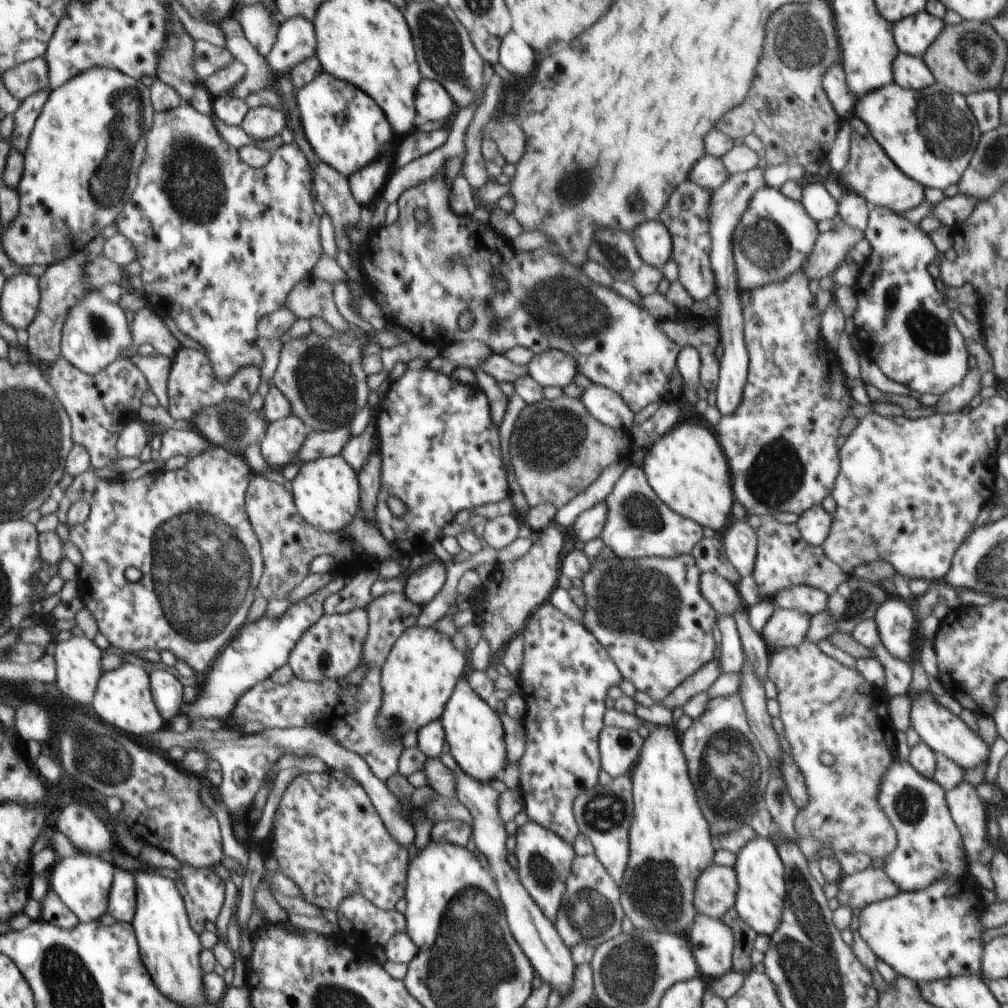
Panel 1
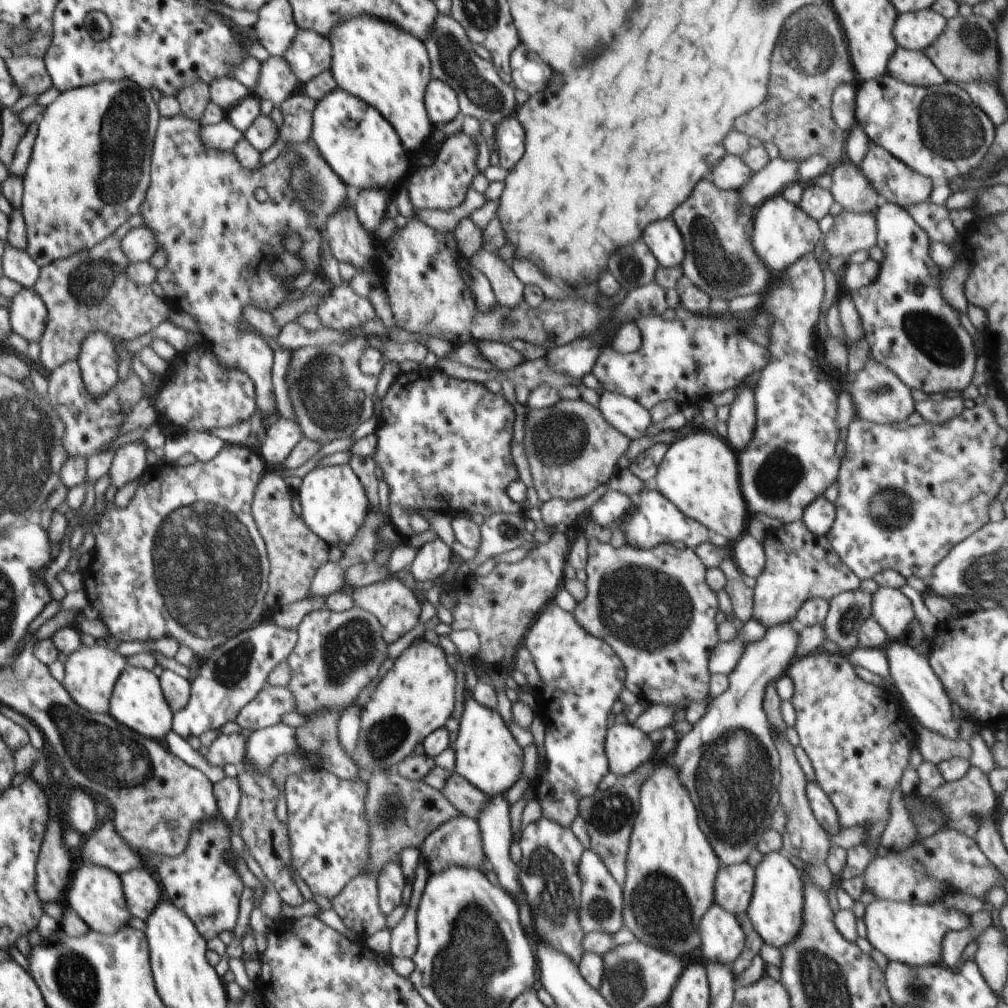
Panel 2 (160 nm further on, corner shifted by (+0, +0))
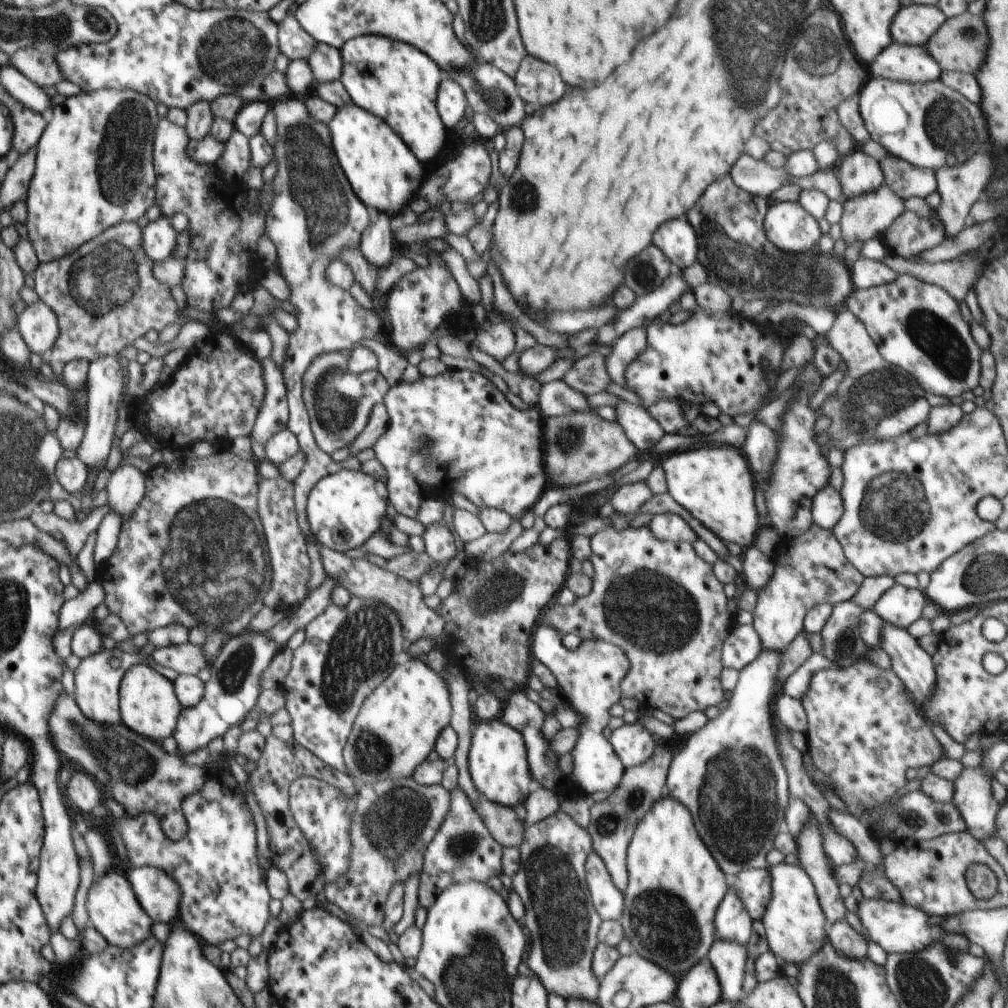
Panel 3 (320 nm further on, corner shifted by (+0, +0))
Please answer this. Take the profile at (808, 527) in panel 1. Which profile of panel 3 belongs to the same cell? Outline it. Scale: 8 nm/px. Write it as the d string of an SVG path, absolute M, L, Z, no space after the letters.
M830 484L815 494L811 506L814 524L825 529L833 529L843 512L841 492L835 490Z

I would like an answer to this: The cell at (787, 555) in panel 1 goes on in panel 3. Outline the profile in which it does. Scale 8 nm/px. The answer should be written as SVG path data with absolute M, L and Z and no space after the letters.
M816 524L793 539L780 536L771 560L775 564L774 574L771 581L758 591L757 603L752 610L752 625L764 651L782 652L804 632L805 614L811 608L822 603L835 605L850 601L865 579L846 558L833 529Z

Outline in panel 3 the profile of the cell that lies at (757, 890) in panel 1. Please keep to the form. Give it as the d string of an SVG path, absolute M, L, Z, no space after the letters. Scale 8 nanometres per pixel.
M783 862L770 868L770 872L773 894L761 919L765 926L769 950L780 962L799 967L827 942L827 920L815 886L804 867Z

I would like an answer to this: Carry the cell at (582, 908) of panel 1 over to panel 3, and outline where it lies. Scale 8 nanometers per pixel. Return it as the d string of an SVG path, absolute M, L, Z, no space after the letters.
M596 851L588 854L585 875L591 901L603 921L621 918L624 912L624 895L613 885L610 873Z

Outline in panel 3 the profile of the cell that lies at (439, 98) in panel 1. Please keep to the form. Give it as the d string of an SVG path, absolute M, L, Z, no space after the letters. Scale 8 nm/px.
M444 76L437 90L436 106L442 122L453 128L465 116L467 96L463 88L452 78Z

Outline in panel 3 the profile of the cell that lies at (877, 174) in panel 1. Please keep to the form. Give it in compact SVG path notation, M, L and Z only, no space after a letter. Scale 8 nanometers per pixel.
M889 156L880 162L888 185L900 198L920 197L925 199L937 190L935 171L920 168L901 158Z

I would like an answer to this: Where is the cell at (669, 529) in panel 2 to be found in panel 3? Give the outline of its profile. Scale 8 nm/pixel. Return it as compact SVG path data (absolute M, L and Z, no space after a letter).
M655 514L647 525L651 533L660 541L689 542L692 544L699 536L679 514Z

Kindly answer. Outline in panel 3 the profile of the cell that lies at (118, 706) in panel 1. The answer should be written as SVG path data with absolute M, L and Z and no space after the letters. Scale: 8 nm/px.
M150 662L138 663L124 676L121 682L120 705L122 724L130 730L160 742L175 733L180 720L180 701L176 696L173 682L157 671Z

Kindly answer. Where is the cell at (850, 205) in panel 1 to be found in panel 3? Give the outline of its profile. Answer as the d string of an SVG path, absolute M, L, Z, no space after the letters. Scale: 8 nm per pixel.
M855 147L842 158L836 172L847 198L872 192L885 182L879 161Z

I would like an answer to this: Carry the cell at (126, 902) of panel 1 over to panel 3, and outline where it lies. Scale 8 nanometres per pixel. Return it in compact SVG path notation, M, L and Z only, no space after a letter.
M129 867L124 871L137 898L154 923L178 921L181 906L181 886L165 870L152 867Z

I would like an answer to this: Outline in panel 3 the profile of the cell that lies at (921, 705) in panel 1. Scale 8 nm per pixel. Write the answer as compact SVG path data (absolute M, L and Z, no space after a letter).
M883 621L879 646L888 653L891 658L891 668L903 680L906 688L911 692L912 698L920 704L925 704L925 700L933 693L935 687L936 673L932 657L907 629L892 625L888 621Z

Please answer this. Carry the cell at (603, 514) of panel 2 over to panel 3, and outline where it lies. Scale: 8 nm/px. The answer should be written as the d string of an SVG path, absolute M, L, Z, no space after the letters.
M638 481L622 485L612 496L610 503L615 512L634 516L654 495L646 481Z

